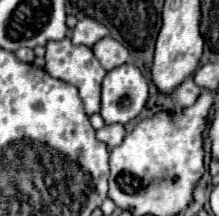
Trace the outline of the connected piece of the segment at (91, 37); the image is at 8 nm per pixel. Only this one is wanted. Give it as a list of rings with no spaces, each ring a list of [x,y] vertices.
[[[81,19],[79,23],[77,23],[77,27],[73,29],[73,43],[75,45],[85,45],[85,47],[93,47],[99,39],[103,39],[105,35],[109,35],[109,31],[101,25],[101,23],[97,23],[97,21],[93,21],[93,19]]]

